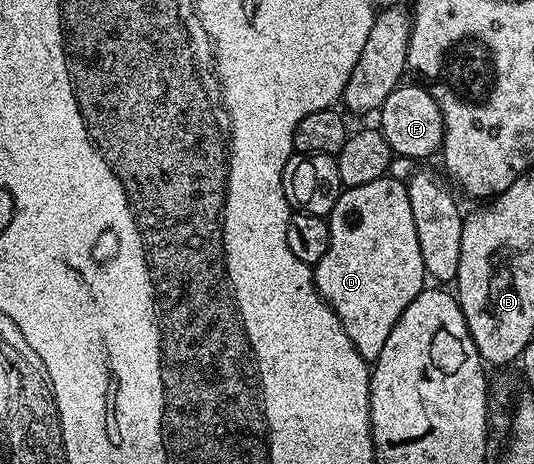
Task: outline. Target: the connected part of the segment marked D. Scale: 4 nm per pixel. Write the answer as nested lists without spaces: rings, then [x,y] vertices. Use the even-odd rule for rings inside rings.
[[[387,176],[372,180],[372,184],[343,189],[328,221],[328,252],[312,268],[314,283],[323,300],[336,312],[356,352],[373,360],[384,352],[388,332],[392,332],[404,308],[416,300],[428,282],[406,182]]]

